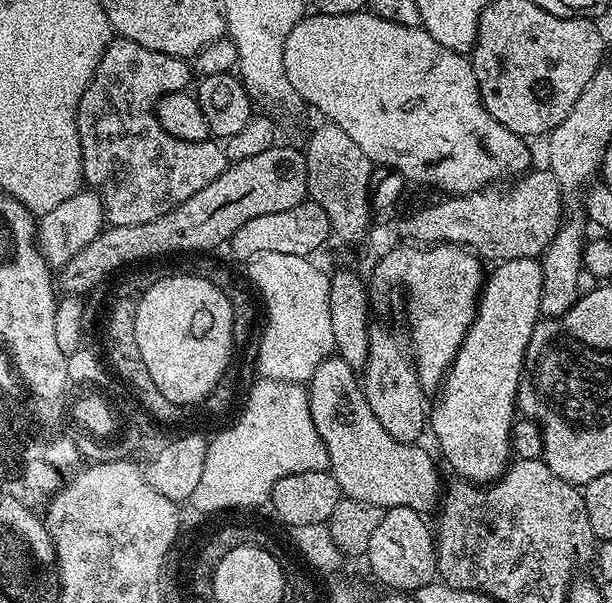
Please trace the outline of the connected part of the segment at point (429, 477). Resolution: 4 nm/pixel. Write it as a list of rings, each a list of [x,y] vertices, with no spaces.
[[[330,356],[312,374],[307,389],[312,422],[327,448],[330,474],[339,484],[344,497],[375,504],[384,510],[407,506],[423,514],[427,509],[436,507],[441,496],[441,483],[439,484],[439,472],[432,456],[421,445],[397,441],[384,431],[383,424],[376,419],[375,412],[371,411],[354,367],[339,357]]]

